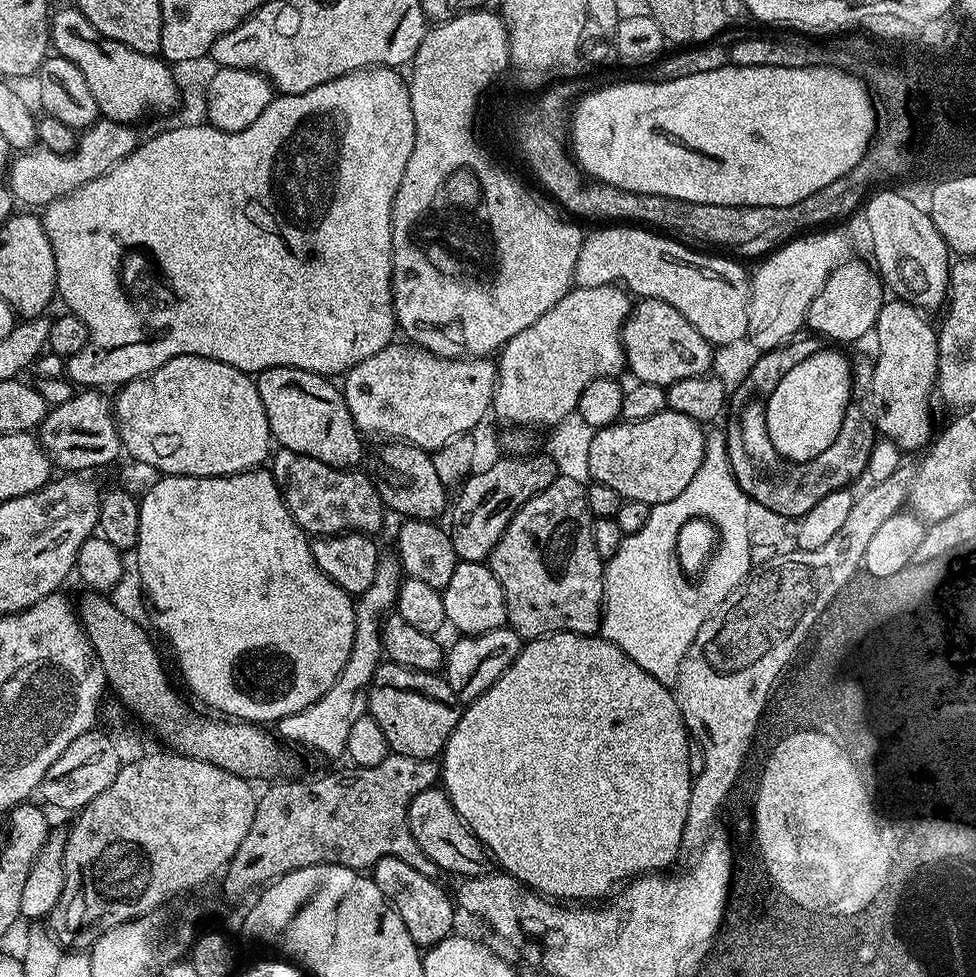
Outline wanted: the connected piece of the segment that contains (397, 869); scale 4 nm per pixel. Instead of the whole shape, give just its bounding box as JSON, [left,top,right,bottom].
[370,856,457,950]

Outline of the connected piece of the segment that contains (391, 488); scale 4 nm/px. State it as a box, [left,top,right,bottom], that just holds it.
[372,441,450,521]

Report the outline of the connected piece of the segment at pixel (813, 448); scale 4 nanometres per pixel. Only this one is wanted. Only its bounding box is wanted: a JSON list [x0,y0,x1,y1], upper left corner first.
[766,350,853,460]

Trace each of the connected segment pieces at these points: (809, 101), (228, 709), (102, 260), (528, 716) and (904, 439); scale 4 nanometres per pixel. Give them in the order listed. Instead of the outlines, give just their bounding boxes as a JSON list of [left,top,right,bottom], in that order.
[[570,62,878,208],[134,470,356,722],[42,66,414,390],[439,632,694,902],[870,299,938,453]]

